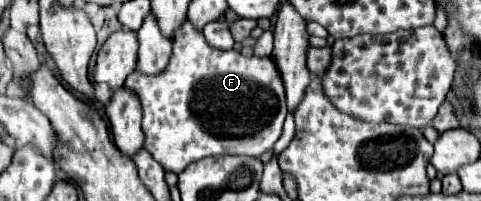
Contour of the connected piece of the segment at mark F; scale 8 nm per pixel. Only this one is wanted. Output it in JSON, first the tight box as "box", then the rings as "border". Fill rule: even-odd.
{"box":[124,20,288,174],"border":[[[184,20],[178,30],[174,32],[172,38],[172,54],[170,54],[170,62],[168,66],[160,72],[160,74],[142,74],[138,70],[134,70],[124,84],[130,92],[134,92],[142,104],[142,130],[146,134],[146,150],[152,154],[152,158],[156,162],[160,162],[164,166],[164,170],[170,170],[174,174],[180,174],[188,164],[208,158],[208,156],[224,156],[224,154],[244,154],[244,156],[252,156],[252,158],[260,158],[264,152],[268,152],[274,142],[280,138],[282,134],[282,124],[284,118],[288,114],[286,110],[286,96],[282,90],[282,82],[278,82],[278,70],[274,70],[274,62],[270,62],[270,58],[260,58],[260,56],[244,56],[238,50],[216,50],[212,46],[206,44],[206,40],[202,38],[202,32],[198,28],[192,26],[192,22]]]}

